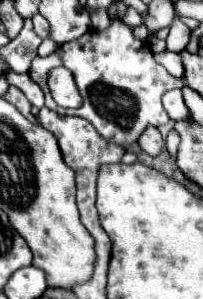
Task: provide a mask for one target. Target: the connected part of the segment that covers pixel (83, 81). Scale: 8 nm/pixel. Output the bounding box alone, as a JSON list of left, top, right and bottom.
[29,20,183,148]

